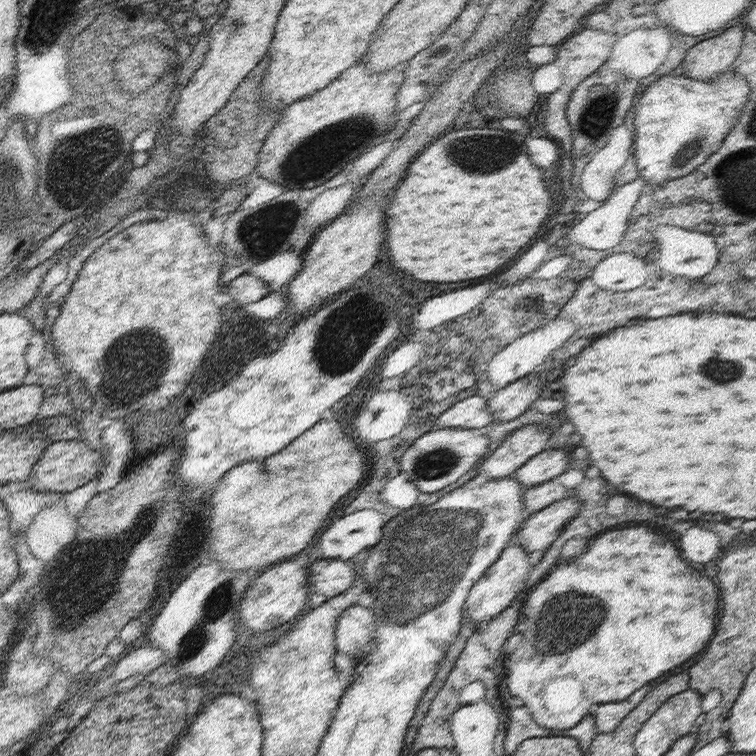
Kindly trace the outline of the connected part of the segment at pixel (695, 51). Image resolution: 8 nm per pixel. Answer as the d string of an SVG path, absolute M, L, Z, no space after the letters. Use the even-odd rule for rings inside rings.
M743 25L730 27L722 34L703 40L688 49L683 60L684 75L703 81L711 81L736 65L740 46L744 43L747 29Z

